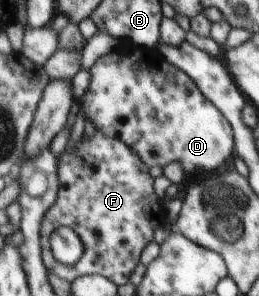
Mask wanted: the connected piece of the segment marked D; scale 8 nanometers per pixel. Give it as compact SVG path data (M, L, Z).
M123 42L109 54L98 58L89 72L89 86L80 99L83 114L97 132L130 145L149 168L159 166L164 169L168 164L179 163L186 178L197 172L215 172L235 155L234 132L227 119L201 92L196 81L170 63L157 48L127 47Z

